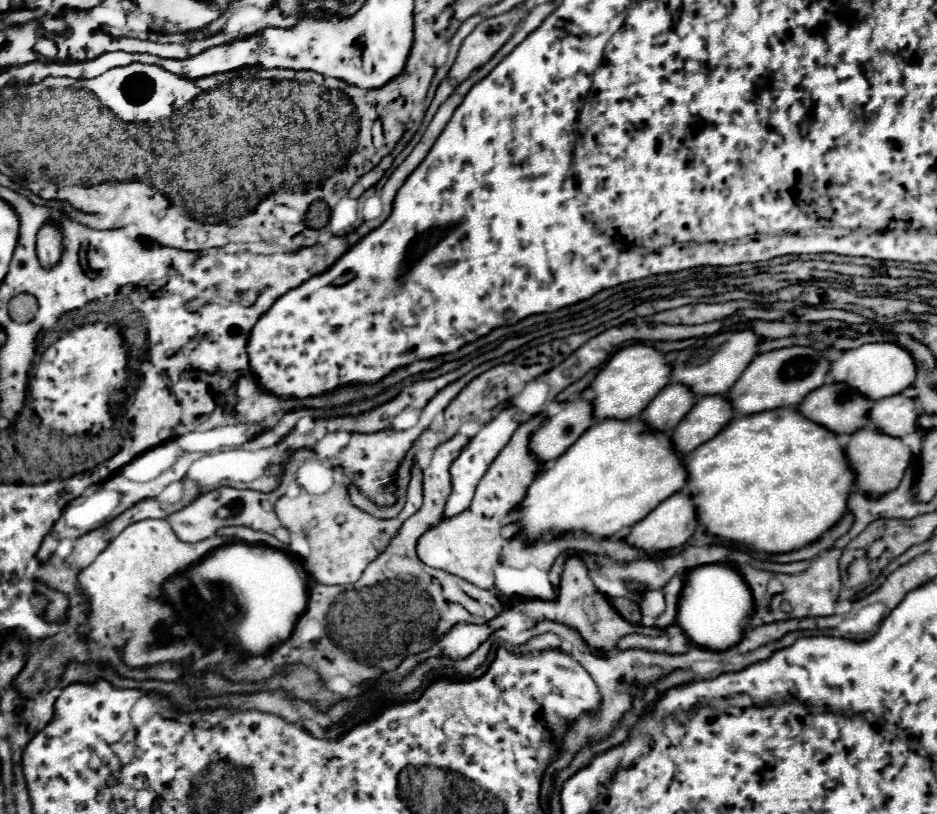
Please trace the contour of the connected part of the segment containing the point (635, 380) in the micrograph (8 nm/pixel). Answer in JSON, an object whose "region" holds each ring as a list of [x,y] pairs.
{"region":[[[632,344],[626,348],[620,348],[608,364],[602,368],[602,372],[594,378],[590,384],[596,402],[596,418],[636,418],[644,412],[644,406],[656,398],[656,394],[668,386],[672,376],[672,366],[668,366],[666,354],[656,350],[654,346],[646,344]]]}

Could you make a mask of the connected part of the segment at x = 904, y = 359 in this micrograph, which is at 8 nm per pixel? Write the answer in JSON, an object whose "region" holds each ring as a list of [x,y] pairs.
{"region":[[[874,342],[874,344],[864,344],[854,350],[846,350],[840,360],[832,362],[830,370],[830,380],[832,382],[848,382],[848,386],[860,390],[866,398],[878,400],[886,398],[892,394],[900,394],[908,386],[914,384],[916,380],[916,360],[914,356],[900,348],[894,342]]]}

